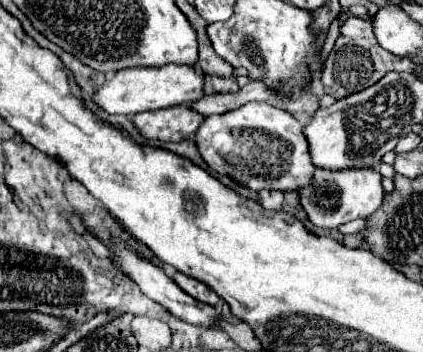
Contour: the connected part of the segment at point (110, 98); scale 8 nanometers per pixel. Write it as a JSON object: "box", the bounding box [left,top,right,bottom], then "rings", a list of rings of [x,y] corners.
{"box":[94,65,206,115],"rings":[[[164,65],[164,67],[136,67],[118,71],[112,79],[108,79],[94,95],[94,101],[106,113],[122,113],[134,115],[142,111],[156,111],[174,105],[190,105],[204,95],[204,79],[206,75],[198,71],[194,65]]]}

